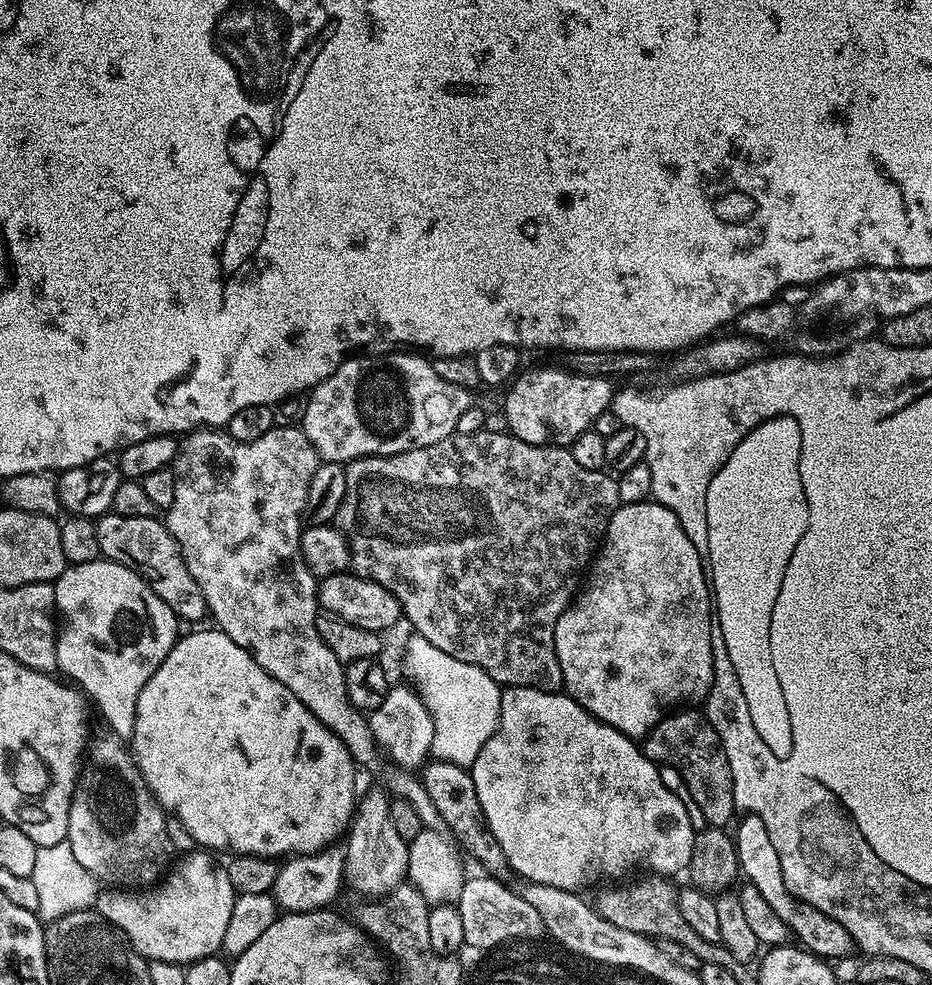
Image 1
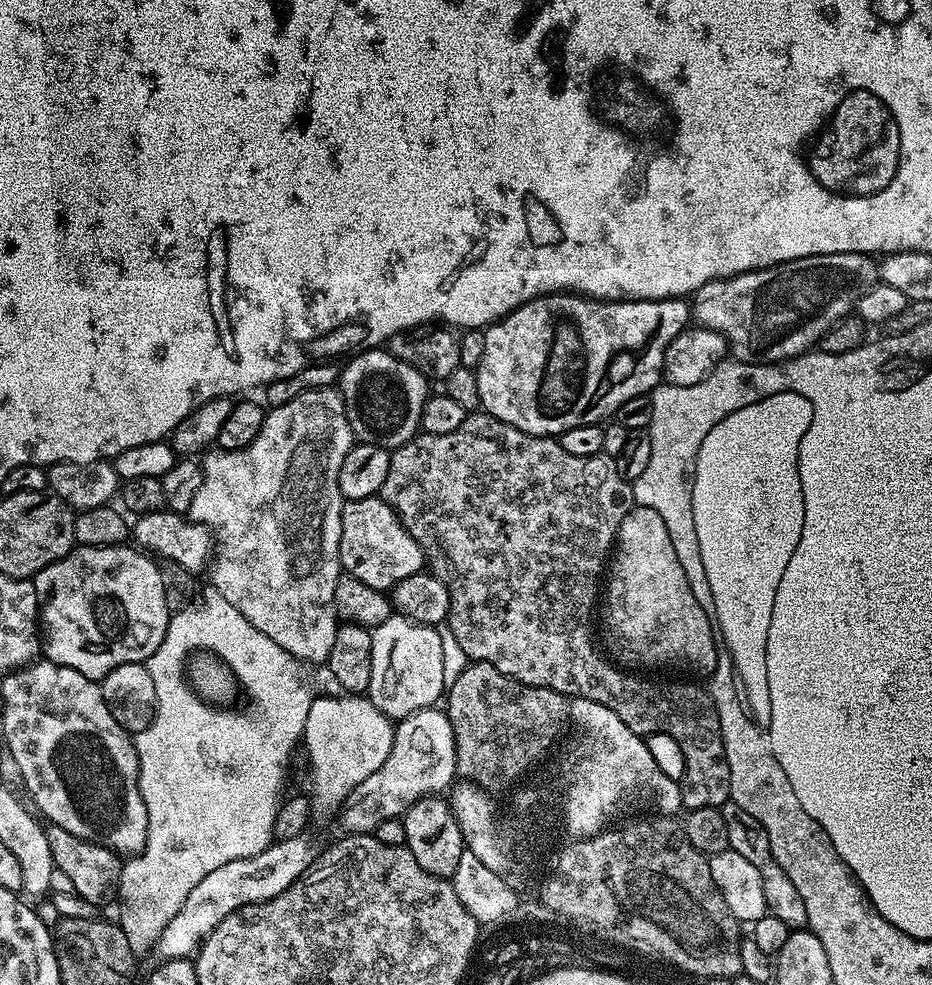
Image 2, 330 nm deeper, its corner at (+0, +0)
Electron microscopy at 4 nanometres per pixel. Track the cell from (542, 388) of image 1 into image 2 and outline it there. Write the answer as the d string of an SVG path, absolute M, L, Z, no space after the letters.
M549 294L536 296L530 302L518 306L510 314L506 314L501 320L489 324L483 329L486 338L486 347L482 350L480 364L474 370L478 378L478 398L480 408L488 412L494 418L514 426L531 436L559 437L566 430L574 430L574 426L586 426L587 424L600 424L607 421L629 398L643 396L651 393L657 384L661 383L663 360L667 347L674 342L681 331L689 327L690 304L684 298L669 298L667 300L634 300L621 298L619 300L601 300L589 298L583 294Z

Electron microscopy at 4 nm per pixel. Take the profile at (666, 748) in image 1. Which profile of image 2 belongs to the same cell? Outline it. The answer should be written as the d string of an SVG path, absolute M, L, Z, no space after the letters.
M477 410L465 415L462 426L458 426L458 430L450 434L430 434L429 432L417 434L395 449L392 452L386 482L382 482L378 495L394 509L396 515L404 523L404 529L420 543L426 553L426 560L431 571L446 586L450 594L450 610L446 622L450 630L454 630L454 638L458 638L458 646L466 650L469 661L489 664L518 682L539 688L549 688L555 692L561 692L566 698L602 702L602 706L610 706L610 710L614 710L614 714L618 714L622 722L633 726L648 724L642 728L645 737L655 732L670 734L670 738L674 738L674 742L682 746L684 778L680 784L681 805L688 810L694 808L723 809L724 805L729 803L730 795L727 791L729 769L724 759L720 729L716 728L718 717L716 713L712 713L712 707L705 696L683 685L645 684L636 679L631 671L621 671L603 651L600 653L596 649L596 644L592 641L592 611L596 608L596 595L599 592L601 595L602 592L602 577L605 575L610 553L616 543L616 531L620 529L622 518L626 518L626 514L634 506L631 483L624 480L622 474L618 474L618 466L613 457L601 454L578 458L578 454L566 454L566 450L562 450L559 439L550 436L531 436L494 418L486 411Z

